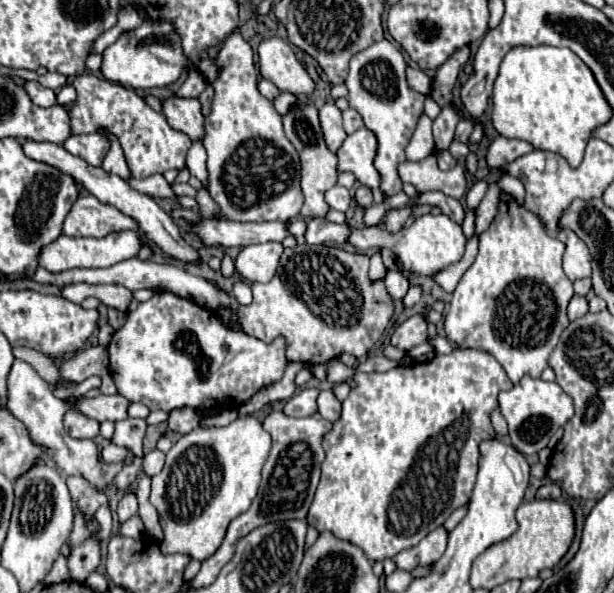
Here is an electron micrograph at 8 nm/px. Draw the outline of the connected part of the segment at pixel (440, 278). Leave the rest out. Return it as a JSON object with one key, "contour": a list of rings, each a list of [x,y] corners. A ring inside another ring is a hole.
{"contour":[[[472,237],[472,239],[468,241],[468,245],[466,245],[466,251],[464,251],[462,259],[456,261],[456,263],[452,263],[452,265],[448,265],[446,269],[434,273],[432,279],[434,279],[446,293],[452,293],[454,287],[456,287],[456,283],[458,283],[460,277],[464,275],[464,271],[472,265],[472,261],[474,261],[474,257],[476,257],[476,251],[478,251],[478,239]]]}

